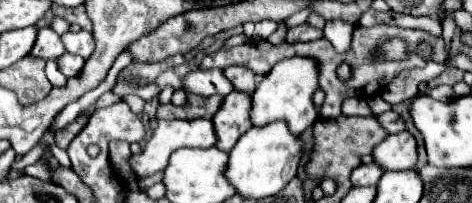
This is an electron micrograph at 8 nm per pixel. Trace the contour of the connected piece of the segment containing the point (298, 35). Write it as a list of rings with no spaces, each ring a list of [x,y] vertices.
[[[304,23],[304,25],[298,25],[298,27],[288,29],[286,41],[288,41],[288,43],[296,43],[296,41],[312,41],[312,39],[320,39],[320,37],[322,37],[322,31],[320,31],[320,29],[308,27],[308,25]]]

